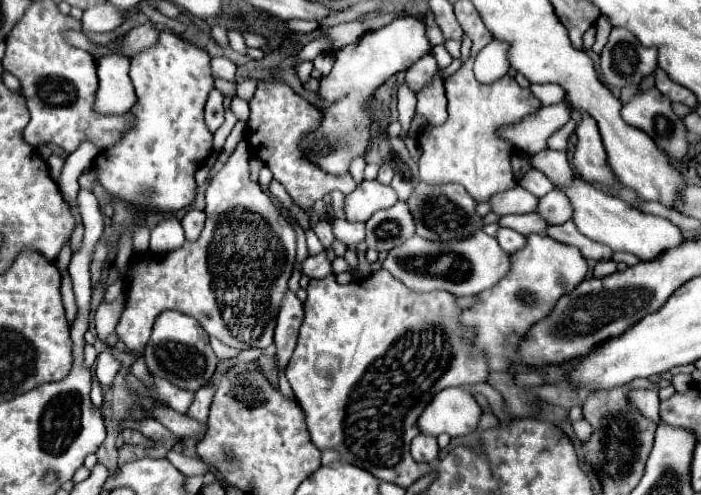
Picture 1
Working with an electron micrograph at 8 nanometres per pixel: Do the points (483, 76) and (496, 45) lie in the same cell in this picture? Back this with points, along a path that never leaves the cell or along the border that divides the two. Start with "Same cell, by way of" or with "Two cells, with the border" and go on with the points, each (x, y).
Same cell, by way of (494, 61)

